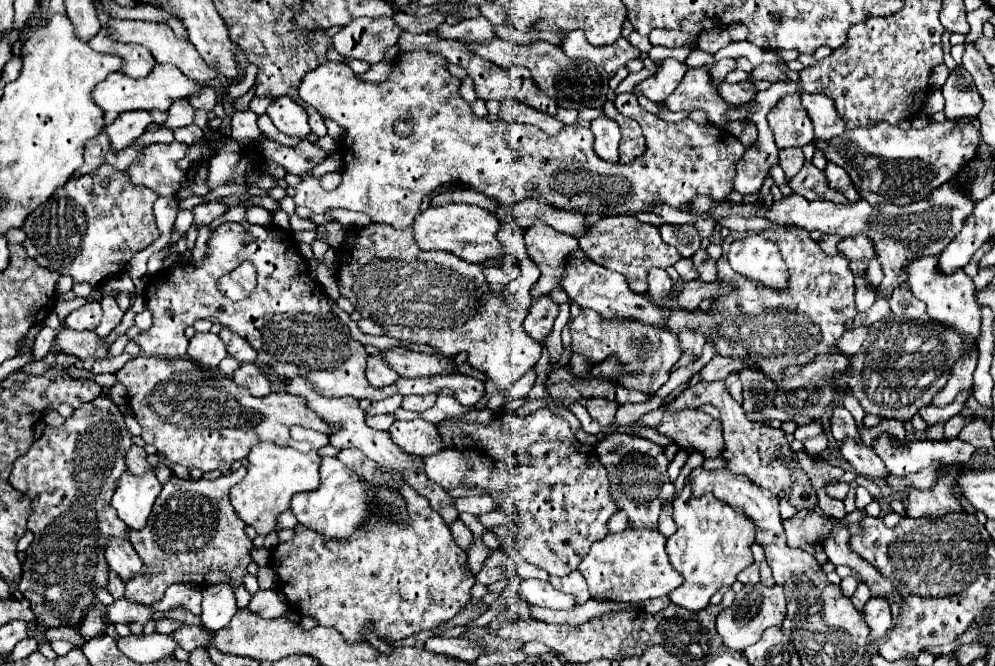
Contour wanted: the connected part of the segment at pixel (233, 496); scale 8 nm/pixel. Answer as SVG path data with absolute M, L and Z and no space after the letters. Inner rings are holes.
M296 426L292 432L296 438L296 446L276 446L270 442L256 444L248 454L248 474L230 490L230 502L236 514L260 536L276 532L276 518L290 508L290 498L294 494L310 492L320 484L318 450L328 444L328 436L300 426Z

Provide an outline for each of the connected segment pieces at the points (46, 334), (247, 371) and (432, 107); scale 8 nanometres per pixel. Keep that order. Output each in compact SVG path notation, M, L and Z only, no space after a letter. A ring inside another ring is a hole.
M43 326L42 330L36 336L36 340L33 348L33 355L36 361L42 360L44 356L50 351L54 336L59 333L60 330L51 329L47 326Z
M240 364L240 368L234 372L232 380L236 384L248 388L252 396L268 396L272 392L268 380L262 376L262 372L256 368L256 364Z
M400 52L400 60L396 60L396 66L384 84L360 82L347 62L327 60L326 64L316 68L316 72L310 72L300 84L300 96L324 118L336 120L346 130L344 170L342 184L334 192L322 190L318 180L306 174L304 180L296 186L296 206L308 206L314 214L324 214L332 208L346 208L368 214L372 222L392 224L394 228L408 228L418 216L422 196L438 186L452 184L452 180L468 184L498 202L502 184L512 190L514 200L542 196L556 208L580 210L584 214L598 212L604 216L632 216L636 212L654 210L658 204L686 210L690 208L690 198L696 194L706 194L714 200L726 200L726 196L732 192L736 160L742 158L744 146L724 128L714 124L696 124L690 118L680 124L668 124L658 116L642 110L638 98L632 92L618 94L616 110L628 118L638 120L646 138L646 152L632 164L610 164L592 152L592 132L580 124L564 126L560 134L548 136L532 124L508 124L502 120L488 122L478 118L468 102L460 96L460 80L450 76L446 64L448 60L434 52ZM400 118L408 120L412 126L408 136L398 136L394 132L394 124Z

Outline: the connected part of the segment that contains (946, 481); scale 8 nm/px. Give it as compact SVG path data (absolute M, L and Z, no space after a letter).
M948 472L948 476L940 476L936 486L930 492L908 492L908 516L920 518L920 516L940 516L946 512L962 512L960 500L952 496L952 488L956 484L956 472Z

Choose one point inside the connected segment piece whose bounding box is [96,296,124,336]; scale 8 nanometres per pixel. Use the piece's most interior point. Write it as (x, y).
(112, 317)

